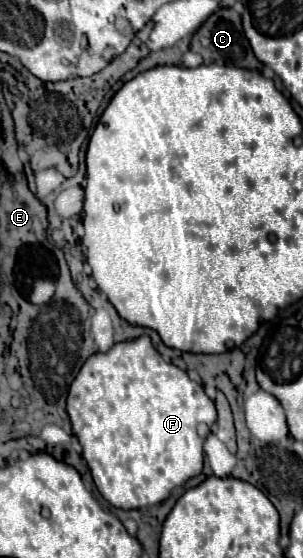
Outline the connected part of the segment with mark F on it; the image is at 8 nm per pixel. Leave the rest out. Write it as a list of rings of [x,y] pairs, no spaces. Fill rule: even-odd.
[[[149,337],[115,343],[107,353],[91,355],[71,383],[67,413],[99,493],[117,509],[161,503],[177,485],[199,475],[203,469],[203,441],[217,419],[215,403],[203,393],[203,387],[191,381],[183,369],[165,363]]]

